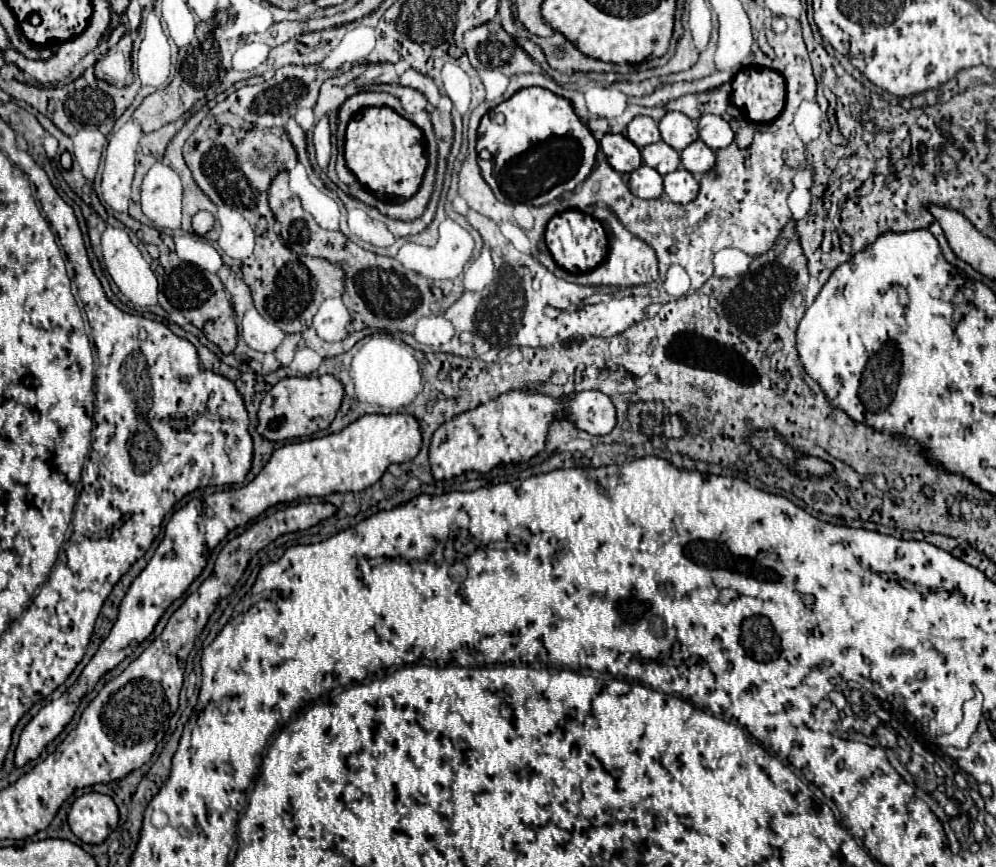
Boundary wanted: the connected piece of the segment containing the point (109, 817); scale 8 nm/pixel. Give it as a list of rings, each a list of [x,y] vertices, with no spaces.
[[[87,793],[73,801],[67,823],[83,843],[103,843],[117,827],[119,811],[109,795]]]

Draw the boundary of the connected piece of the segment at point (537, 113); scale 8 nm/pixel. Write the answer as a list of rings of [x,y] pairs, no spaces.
[[[527,87],[517,91],[513,97],[503,101],[493,111],[503,113],[505,121],[499,125],[491,119],[491,113],[481,119],[479,131],[477,131],[477,151],[487,149],[491,153],[493,161],[493,175],[499,185],[499,199],[507,203],[523,203],[541,207],[549,201],[561,197],[565,191],[573,191],[577,185],[581,185],[587,175],[591,173],[595,165],[595,153],[599,149],[597,141],[593,139],[591,131],[581,123],[581,119],[573,113],[573,107],[567,99],[551,93],[543,87]]]

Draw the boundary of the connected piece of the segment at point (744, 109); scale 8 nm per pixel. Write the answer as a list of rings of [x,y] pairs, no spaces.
[[[745,67],[733,79],[733,105],[753,123],[769,123],[785,105],[781,73],[765,67]]]

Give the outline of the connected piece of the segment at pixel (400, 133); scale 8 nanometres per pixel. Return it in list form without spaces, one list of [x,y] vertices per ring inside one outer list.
[[[367,107],[361,119],[351,119],[347,125],[345,163],[359,183],[379,199],[389,203],[409,199],[417,193],[427,167],[423,133],[389,107]]]

